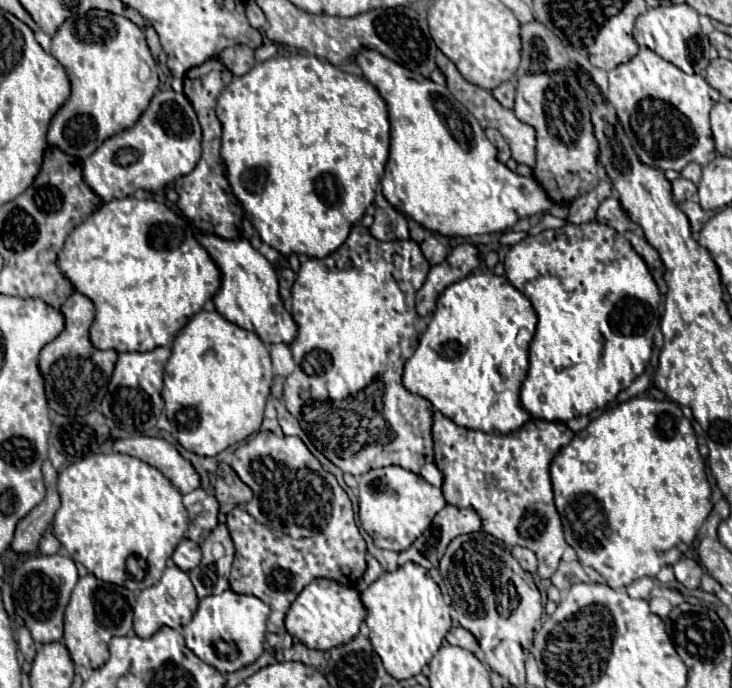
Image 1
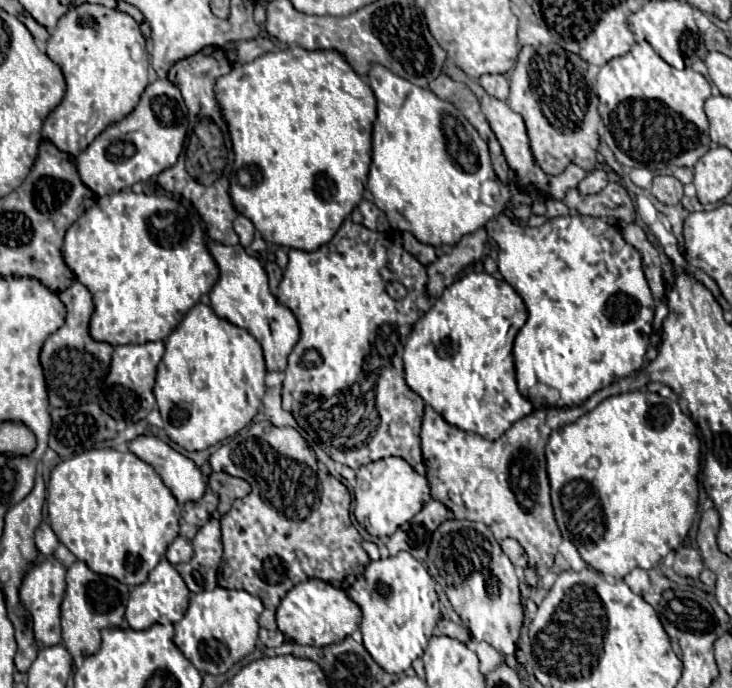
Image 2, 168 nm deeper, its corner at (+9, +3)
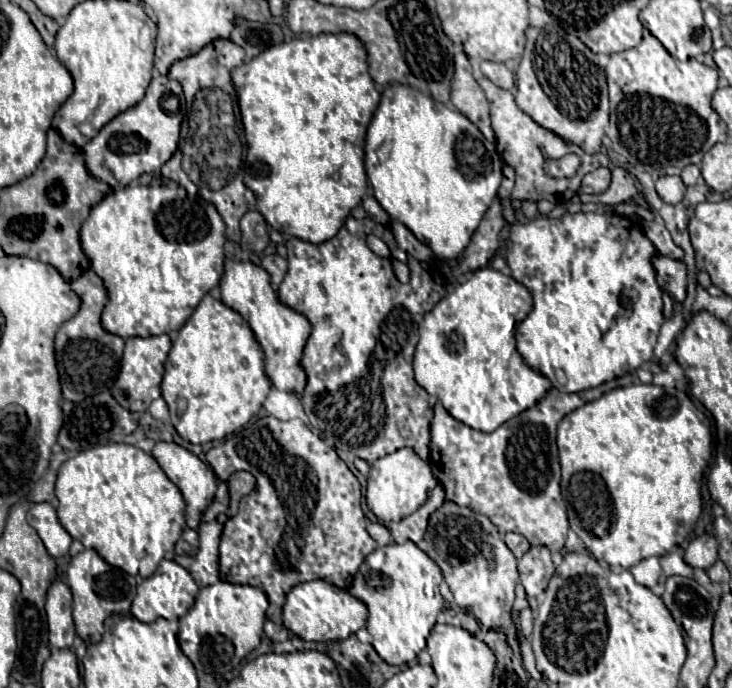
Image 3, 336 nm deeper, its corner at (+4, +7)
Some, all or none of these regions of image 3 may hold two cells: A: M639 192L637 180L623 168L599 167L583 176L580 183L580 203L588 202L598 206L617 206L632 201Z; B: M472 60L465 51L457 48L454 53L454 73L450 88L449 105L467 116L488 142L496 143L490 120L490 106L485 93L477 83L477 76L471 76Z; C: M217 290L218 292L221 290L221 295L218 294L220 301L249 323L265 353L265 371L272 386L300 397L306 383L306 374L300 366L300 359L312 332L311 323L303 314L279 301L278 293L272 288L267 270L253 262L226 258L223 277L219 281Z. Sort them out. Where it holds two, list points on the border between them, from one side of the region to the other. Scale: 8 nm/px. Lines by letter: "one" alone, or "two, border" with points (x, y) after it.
A: two, border (612, 168), (610, 184), (607, 189), (601, 193), (592, 194), (579, 192)
B: one
C: one

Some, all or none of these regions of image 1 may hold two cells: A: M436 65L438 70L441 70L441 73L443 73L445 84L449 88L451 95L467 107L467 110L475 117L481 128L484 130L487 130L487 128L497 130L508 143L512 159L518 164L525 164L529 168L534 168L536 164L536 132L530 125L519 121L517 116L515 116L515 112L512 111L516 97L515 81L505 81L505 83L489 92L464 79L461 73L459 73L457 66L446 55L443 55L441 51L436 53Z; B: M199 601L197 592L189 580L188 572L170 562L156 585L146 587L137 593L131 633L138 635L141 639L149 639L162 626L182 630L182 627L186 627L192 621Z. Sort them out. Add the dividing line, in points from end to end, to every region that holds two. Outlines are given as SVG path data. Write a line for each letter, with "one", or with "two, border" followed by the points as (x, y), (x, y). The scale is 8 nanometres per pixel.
A: two, border (491, 92), (506, 108), (511, 110)
B: one

